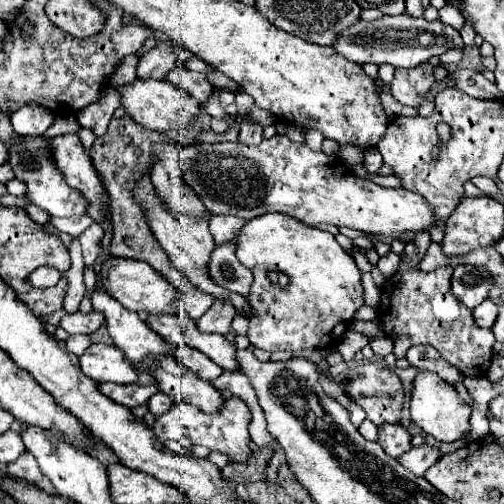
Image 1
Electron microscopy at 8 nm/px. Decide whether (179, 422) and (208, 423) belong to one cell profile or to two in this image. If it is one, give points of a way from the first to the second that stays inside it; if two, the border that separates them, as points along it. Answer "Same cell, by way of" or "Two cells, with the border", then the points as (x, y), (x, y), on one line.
Same cell, by way of (194, 421)

